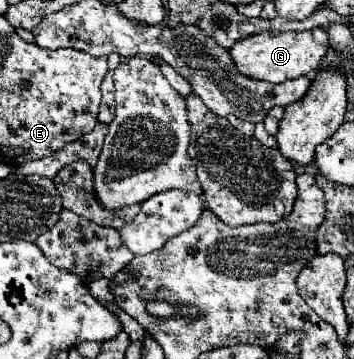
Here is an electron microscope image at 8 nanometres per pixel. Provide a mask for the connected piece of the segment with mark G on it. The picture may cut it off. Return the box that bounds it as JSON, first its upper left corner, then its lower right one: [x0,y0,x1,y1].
[230,27,328,83]

